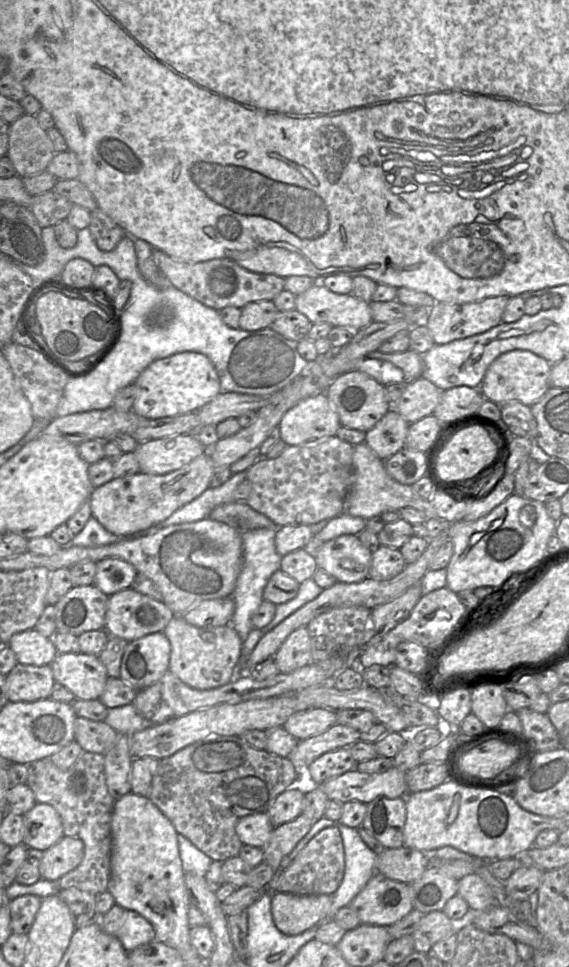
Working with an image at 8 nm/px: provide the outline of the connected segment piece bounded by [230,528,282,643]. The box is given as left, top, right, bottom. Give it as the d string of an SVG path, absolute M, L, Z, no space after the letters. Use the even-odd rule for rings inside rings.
M258 528L241 532L243 564L231 595L235 602L235 610L230 625L236 630L243 643L253 628L252 617L264 601L263 592L266 584L272 574L280 569L282 556L275 546L276 530L277 528Z

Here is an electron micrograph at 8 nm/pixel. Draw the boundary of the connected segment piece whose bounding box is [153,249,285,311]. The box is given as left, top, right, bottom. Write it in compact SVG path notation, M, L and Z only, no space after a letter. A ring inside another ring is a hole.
M154 249L154 259L159 270L171 284L202 304L217 311L232 306L242 308L254 301L272 301L284 289L284 278L275 274L255 273L230 259L213 259L187 263L173 259L163 251Z

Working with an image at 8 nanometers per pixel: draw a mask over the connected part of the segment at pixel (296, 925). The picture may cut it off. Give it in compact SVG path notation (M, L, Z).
M273 892L271 895L272 919L277 929L285 935L294 936L303 933L315 924L318 928L325 922L326 915L332 904L332 895L294 895Z

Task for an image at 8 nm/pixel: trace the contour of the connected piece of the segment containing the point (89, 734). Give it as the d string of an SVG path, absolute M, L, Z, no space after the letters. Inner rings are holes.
M77 717L74 738L83 751L105 755L115 745L119 733L104 721L93 721Z

